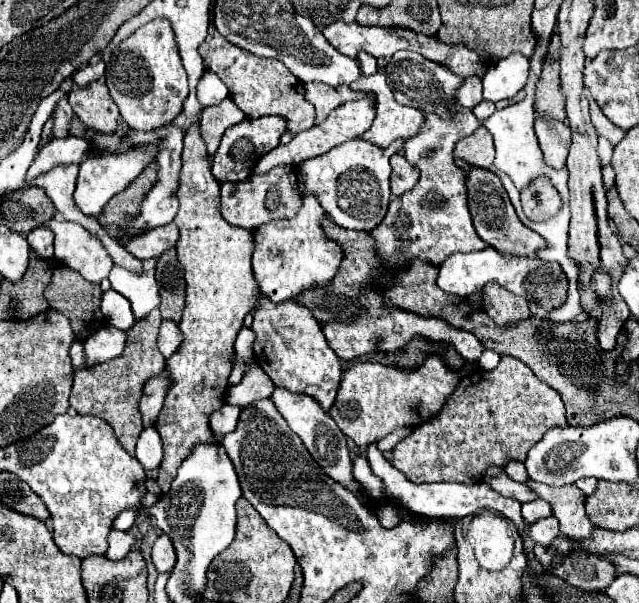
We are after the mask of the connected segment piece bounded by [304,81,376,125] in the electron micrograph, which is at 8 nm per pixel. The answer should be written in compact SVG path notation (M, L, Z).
M318 81L304 83L304 97L316 107L314 125L320 125L328 117L330 111L344 105L346 101L356 101L356 99L364 99L364 97L372 97L376 101L376 97L372 93L352 91L348 85L332 87L332 85L324 85L324 83L318 83Z

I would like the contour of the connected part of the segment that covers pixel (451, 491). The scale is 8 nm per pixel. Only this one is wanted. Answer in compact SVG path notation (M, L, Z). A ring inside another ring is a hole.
M372 443L368 449L366 449L366 455L368 455L368 461L370 461L370 467L374 471L376 477L380 477L386 485L386 493L388 497L394 497L404 509L408 509L410 513L414 515L422 515L422 517L446 517L446 519L462 519L466 515L474 515L476 511L482 511L482 509L492 509L500 515L504 515L506 519L510 519L522 541L526 537L526 523L520 515L520 503L516 499L508 499L508 497L502 497L498 491L494 491L488 483L476 483L476 485L462 485L462 483L422 483L422 485L416 485L412 481L408 481L404 477L404 473L400 473L398 469L394 469L392 465L388 465L388 461L384 459L382 451L376 447L376 443Z

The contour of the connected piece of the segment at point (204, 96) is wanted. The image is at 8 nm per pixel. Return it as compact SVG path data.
M206 71L198 83L198 101L202 103L202 107L216 105L226 97L228 97L228 89L220 81L220 77L212 71Z

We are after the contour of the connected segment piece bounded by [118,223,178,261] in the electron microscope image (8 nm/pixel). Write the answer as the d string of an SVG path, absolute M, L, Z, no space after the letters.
M168 223L168 225L160 225L150 229L144 235L138 237L118 237L118 243L136 259L154 259L160 257L160 253L164 253L166 249L174 247L178 241L178 227L176 223Z

